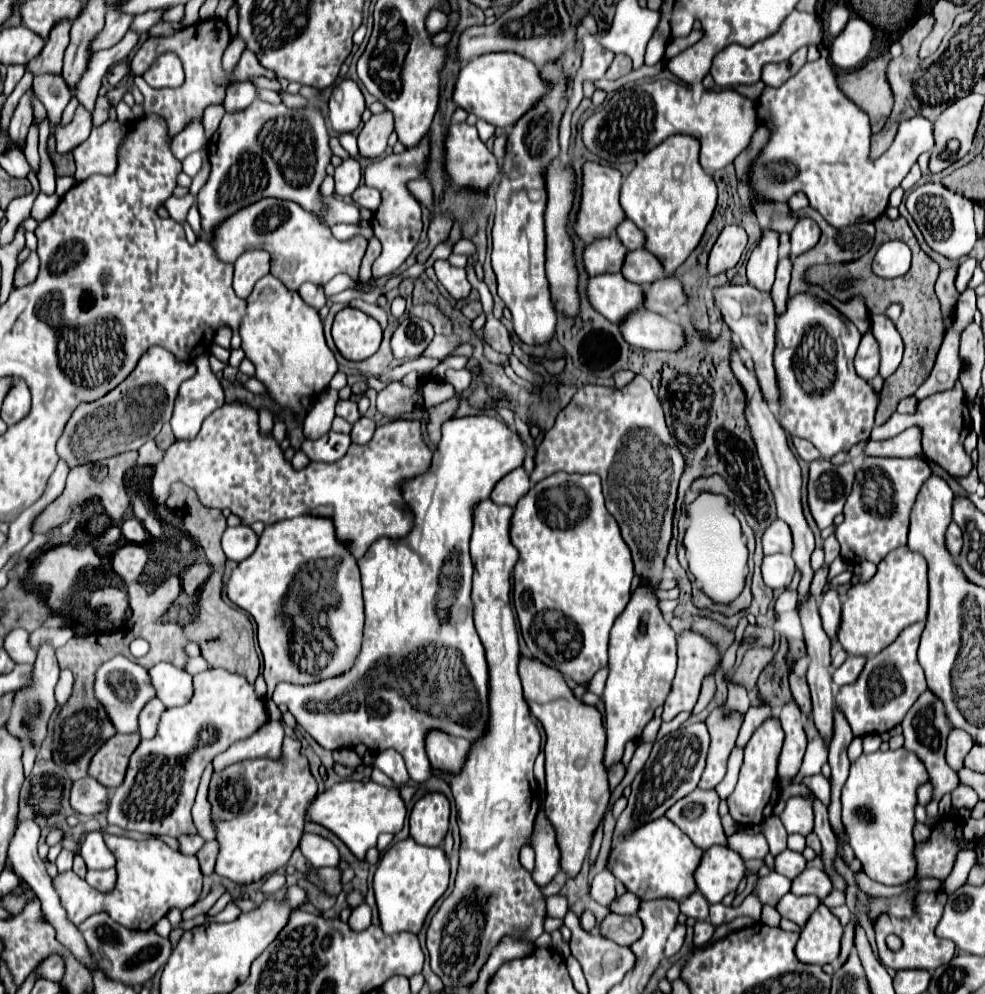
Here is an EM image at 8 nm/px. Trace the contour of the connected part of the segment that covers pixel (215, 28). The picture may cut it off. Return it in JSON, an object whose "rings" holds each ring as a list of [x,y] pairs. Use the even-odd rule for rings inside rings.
{"rings":[[[211,18],[211,20],[199,22],[195,26],[187,26],[173,36],[157,36],[147,39],[131,59],[131,69],[137,75],[134,78],[134,85],[145,98],[145,114],[163,116],[167,120],[169,134],[175,136],[175,132],[181,130],[183,124],[187,124],[193,116],[201,116],[209,104],[223,102],[225,90],[231,80],[247,80],[249,76],[275,78],[273,72],[263,68],[259,64],[259,60],[255,58],[255,54],[249,50],[243,52],[241,62],[237,64],[235,72],[231,76],[227,76],[221,68],[221,56],[229,42],[231,42],[231,34],[229,34],[227,24],[221,18]],[[165,52],[177,54],[185,68],[185,84],[181,88],[152,88],[142,78],[143,73],[151,67],[156,58]]]}

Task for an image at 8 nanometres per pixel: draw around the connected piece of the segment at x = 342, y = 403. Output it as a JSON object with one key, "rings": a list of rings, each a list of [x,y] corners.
{"rings":[[[339,400],[339,402],[337,402],[335,412],[337,412],[337,416],[345,418],[345,420],[347,420],[347,422],[351,422],[351,424],[355,424],[355,422],[363,416],[363,414],[359,412],[359,408],[357,408],[357,402],[355,402],[355,400]]]}

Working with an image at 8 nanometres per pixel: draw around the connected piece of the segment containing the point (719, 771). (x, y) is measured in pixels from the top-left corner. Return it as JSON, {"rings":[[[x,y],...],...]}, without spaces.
{"rings":[[[723,704],[709,714],[705,724],[711,734],[711,748],[709,748],[709,756],[707,756],[707,768],[699,782],[699,786],[703,790],[715,788],[723,780],[725,768],[727,768],[727,758],[735,746],[737,734],[743,724],[743,714],[731,712],[725,716],[725,704]]]}

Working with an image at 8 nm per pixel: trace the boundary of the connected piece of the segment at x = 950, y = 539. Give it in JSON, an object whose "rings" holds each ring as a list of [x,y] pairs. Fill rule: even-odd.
{"rings":[[[949,524],[947,528],[947,534],[945,534],[945,540],[947,540],[947,548],[949,552],[957,558],[961,556],[961,548],[963,548],[963,536],[961,536],[961,530],[957,528],[957,524]]]}

